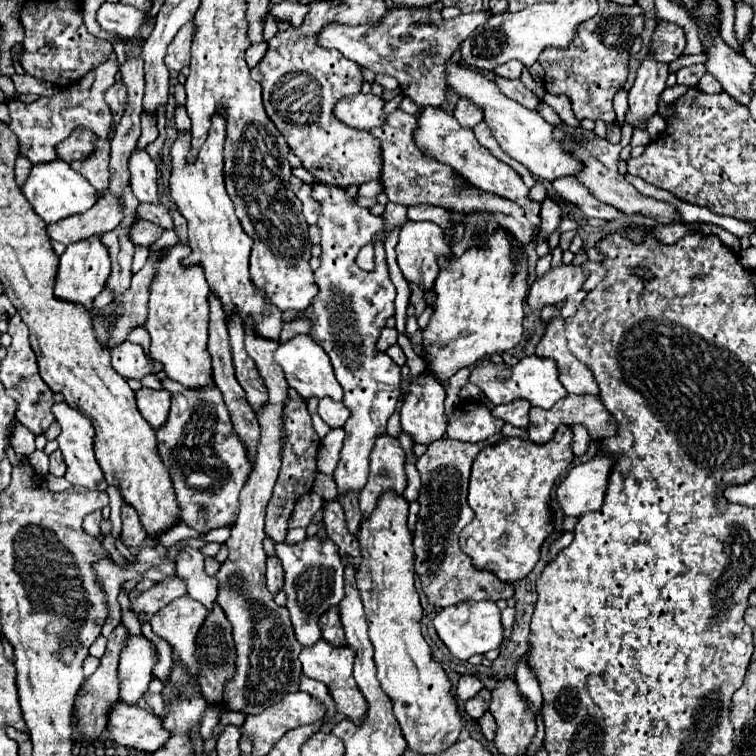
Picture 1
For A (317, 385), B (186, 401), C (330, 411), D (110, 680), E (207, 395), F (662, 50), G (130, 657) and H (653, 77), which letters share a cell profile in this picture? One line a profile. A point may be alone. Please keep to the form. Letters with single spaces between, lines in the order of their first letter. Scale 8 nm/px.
A
B E
C
D
F
G
H

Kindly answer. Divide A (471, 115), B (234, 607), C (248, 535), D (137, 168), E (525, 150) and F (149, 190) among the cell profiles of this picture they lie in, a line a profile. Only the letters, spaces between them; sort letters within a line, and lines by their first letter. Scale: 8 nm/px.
A
B C
D F
E

